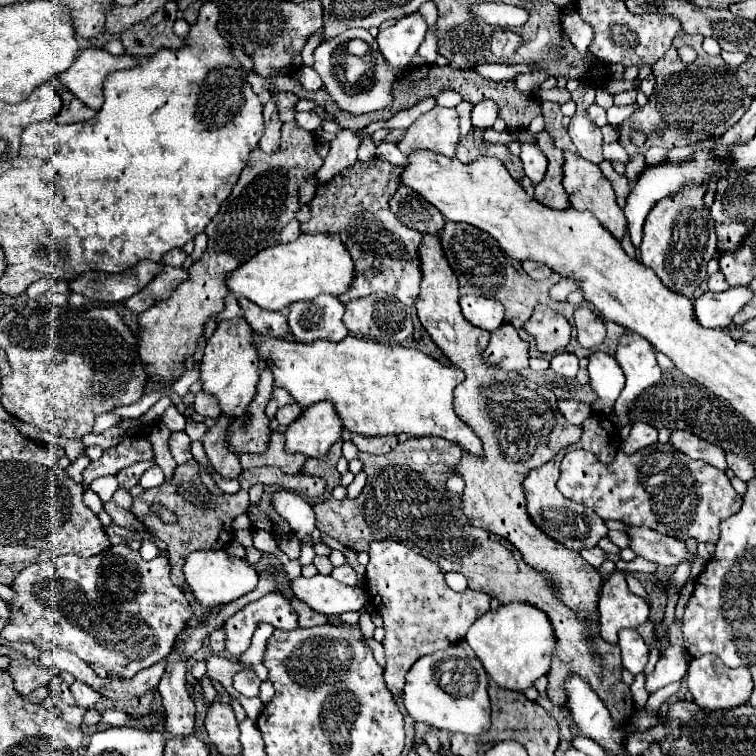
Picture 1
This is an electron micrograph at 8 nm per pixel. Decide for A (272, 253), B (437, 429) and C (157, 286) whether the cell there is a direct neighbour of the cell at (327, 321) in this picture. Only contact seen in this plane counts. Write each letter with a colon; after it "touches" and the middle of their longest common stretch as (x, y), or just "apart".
A: touches (311, 299)
B: touches (324, 339)
C: apart

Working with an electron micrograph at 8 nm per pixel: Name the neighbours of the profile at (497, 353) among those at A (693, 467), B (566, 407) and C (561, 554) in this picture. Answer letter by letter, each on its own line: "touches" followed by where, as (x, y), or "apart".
A: apart
B: apart
C: touches (492, 363)

